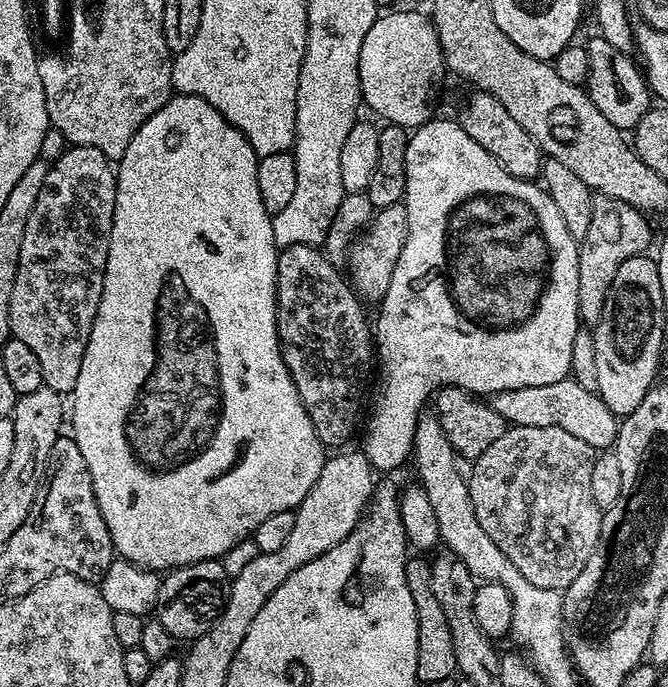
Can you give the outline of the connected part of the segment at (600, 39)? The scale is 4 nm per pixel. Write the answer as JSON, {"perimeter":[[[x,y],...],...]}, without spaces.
{"perimeter":[[[593,34],[586,40],[586,49],[590,62],[586,91],[590,102],[598,106],[606,122],[615,128],[635,129],[637,122],[648,113],[650,107],[650,89],[641,65],[637,61],[635,64],[628,52],[618,50],[618,46],[610,46],[610,42],[606,42],[606,38],[599,34]]]}

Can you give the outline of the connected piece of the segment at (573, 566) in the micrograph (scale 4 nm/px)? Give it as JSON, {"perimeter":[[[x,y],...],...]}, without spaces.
{"perimeter":[[[508,426],[502,438],[471,461],[472,473],[466,476],[468,493],[482,530],[514,562],[518,574],[534,582],[534,586],[542,586],[542,590],[563,593],[582,574],[582,566],[590,562],[590,554],[598,546],[604,512],[590,491],[590,473],[596,458],[597,453],[582,438],[574,438],[574,434],[558,430],[558,426]]]}

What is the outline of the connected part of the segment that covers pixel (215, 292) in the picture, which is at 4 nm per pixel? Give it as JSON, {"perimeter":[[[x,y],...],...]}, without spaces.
{"perimeter":[[[174,94],[165,102],[158,111],[150,114],[142,126],[138,126],[138,134],[130,138],[130,146],[126,146],[126,154],[122,154],[116,168],[116,205],[114,206],[114,218],[112,219],[112,233],[110,234],[110,246],[106,258],[106,270],[104,271],[104,285],[102,286],[102,298],[98,302],[98,314],[94,318],[94,326],[90,330],[90,342],[86,346],[86,354],[82,354],[82,370],[78,374],[78,382],[70,394],[70,435],[78,442],[78,450],[82,450],[82,458],[86,458],[86,466],[90,470],[90,476],[94,482],[96,501],[102,510],[102,516],[106,518],[106,524],[110,530],[112,545],[123,559],[134,562],[143,568],[151,568],[153,572],[167,573],[174,568],[181,568],[194,562],[203,560],[220,560],[224,558],[231,548],[236,548],[244,539],[251,537],[258,526],[270,514],[290,512],[296,509],[310,494],[314,482],[318,482],[318,474],[322,474],[322,466],[326,459],[326,446],[318,438],[314,430],[314,422],[302,402],[302,398],[292,376],[288,372],[286,362],[280,353],[280,339],[276,329],[276,275],[278,274],[278,258],[280,252],[274,238],[272,229],[272,217],[268,215],[266,206],[262,206],[262,194],[258,194],[258,166],[256,151],[250,146],[248,139],[236,129],[233,124],[226,122],[210,102],[206,102],[197,96]]]}

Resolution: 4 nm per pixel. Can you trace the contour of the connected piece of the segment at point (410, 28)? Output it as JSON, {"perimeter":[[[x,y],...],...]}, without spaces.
{"perimeter":[[[398,10],[384,13],[370,28],[359,54],[359,80],[363,103],[385,123],[415,130],[433,117],[436,92],[446,69],[436,28],[424,13]]]}

